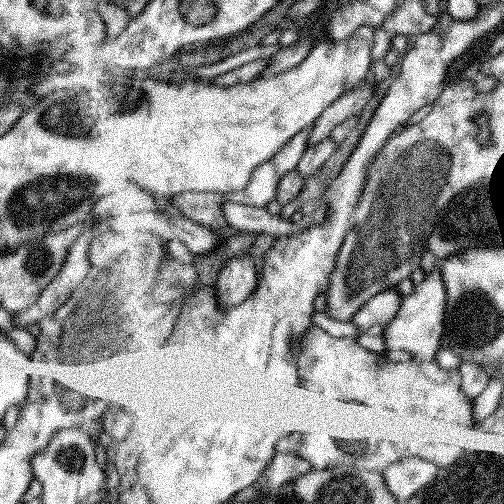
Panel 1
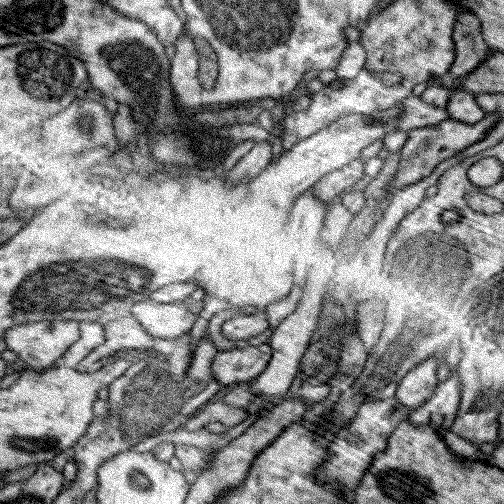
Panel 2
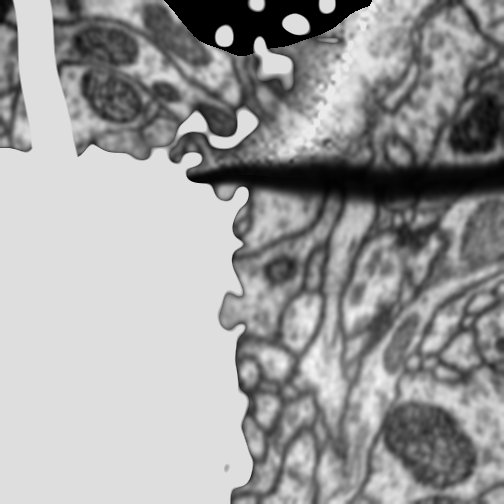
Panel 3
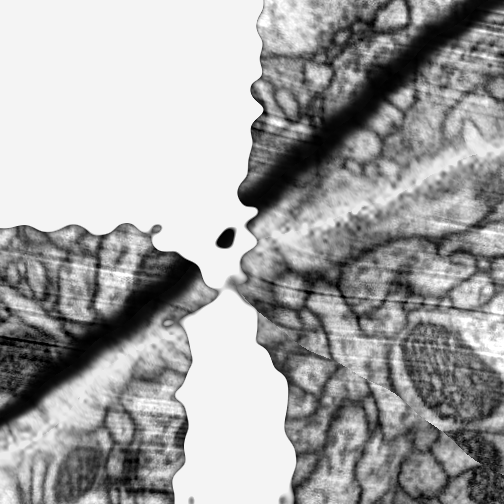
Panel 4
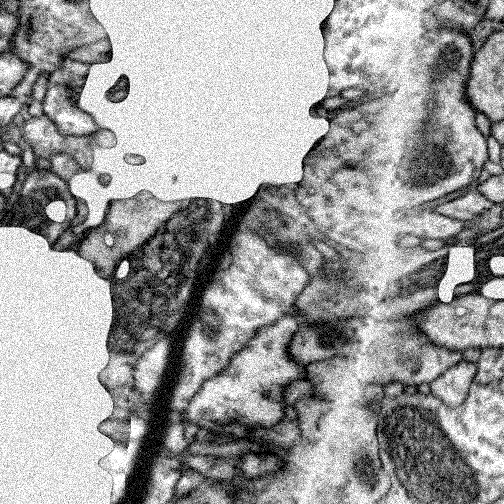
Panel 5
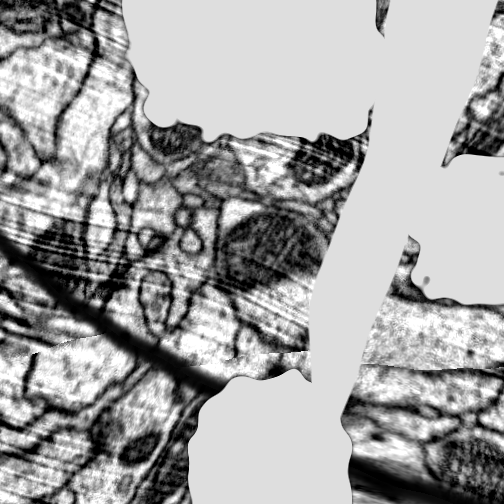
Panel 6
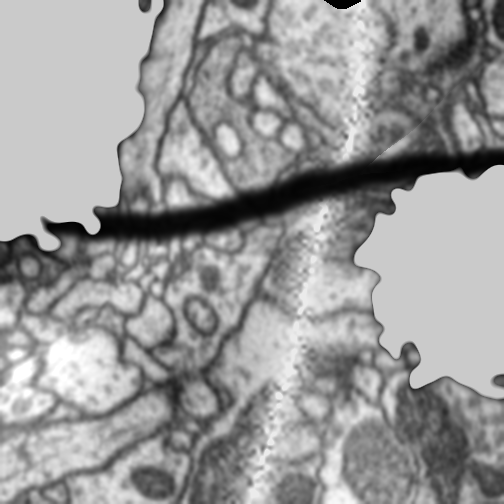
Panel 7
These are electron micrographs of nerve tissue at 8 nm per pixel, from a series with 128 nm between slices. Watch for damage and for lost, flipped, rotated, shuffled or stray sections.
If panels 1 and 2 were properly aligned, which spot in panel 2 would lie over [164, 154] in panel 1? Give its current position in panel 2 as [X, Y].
[222, 265]

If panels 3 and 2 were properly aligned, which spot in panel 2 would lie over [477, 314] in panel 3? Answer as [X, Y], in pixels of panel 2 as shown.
[454, 374]

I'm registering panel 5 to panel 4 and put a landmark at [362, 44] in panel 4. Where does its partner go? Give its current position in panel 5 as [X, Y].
[369, 100]

